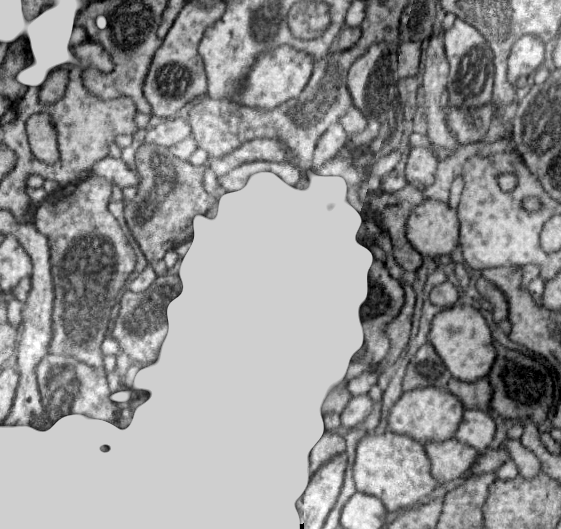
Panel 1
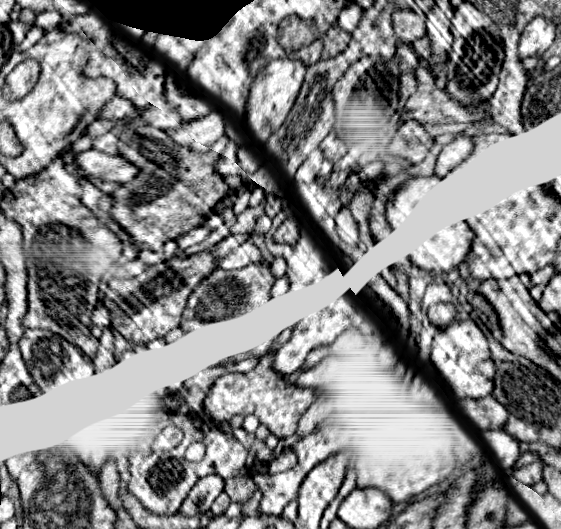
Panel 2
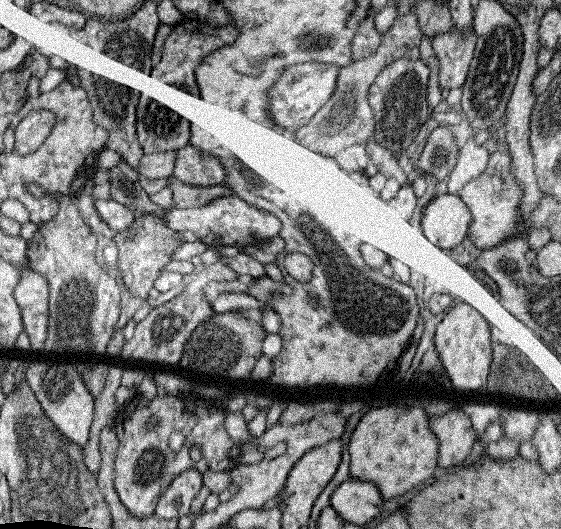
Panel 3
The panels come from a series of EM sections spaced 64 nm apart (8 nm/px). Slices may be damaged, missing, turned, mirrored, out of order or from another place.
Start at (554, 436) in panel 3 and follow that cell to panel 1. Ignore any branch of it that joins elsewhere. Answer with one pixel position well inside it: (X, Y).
(528, 466)

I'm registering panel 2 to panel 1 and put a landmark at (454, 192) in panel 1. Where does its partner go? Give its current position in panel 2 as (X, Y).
(444, 166)

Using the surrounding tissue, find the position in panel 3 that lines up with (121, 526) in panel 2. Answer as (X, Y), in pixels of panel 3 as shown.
(105, 519)

